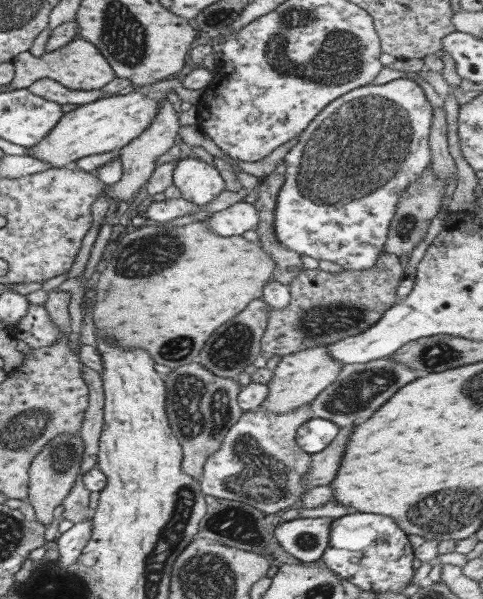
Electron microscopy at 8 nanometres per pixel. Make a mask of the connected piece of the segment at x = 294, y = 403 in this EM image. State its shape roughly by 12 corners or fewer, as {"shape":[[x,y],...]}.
{"shape":[[329,345],[282,356],[260,406],[288,413],[341,372]]}

